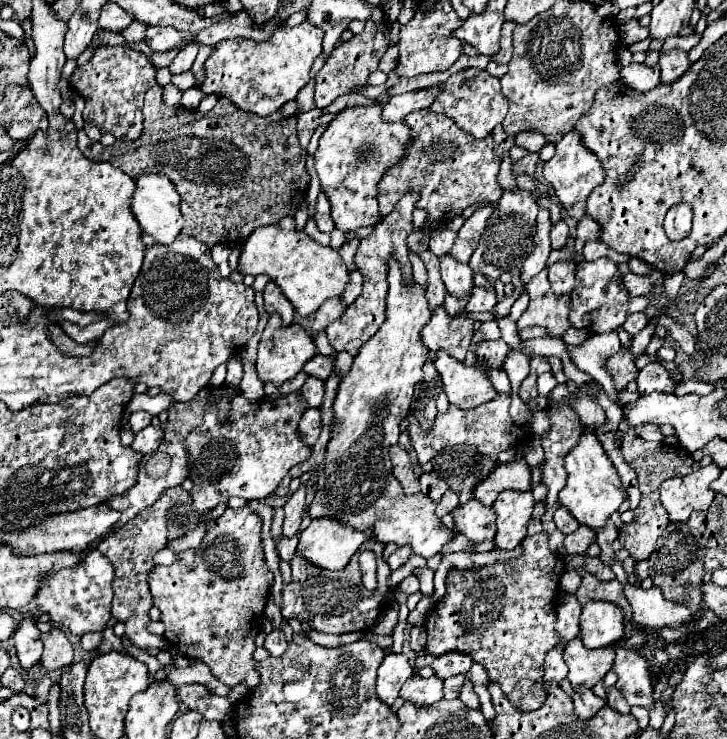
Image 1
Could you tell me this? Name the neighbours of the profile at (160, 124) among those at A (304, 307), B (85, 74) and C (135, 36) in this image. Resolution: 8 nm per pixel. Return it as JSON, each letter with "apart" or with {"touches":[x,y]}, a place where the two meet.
{"A":{"touches":[268,224]},"B":{"touches":[142,116]},"C":"apart"}

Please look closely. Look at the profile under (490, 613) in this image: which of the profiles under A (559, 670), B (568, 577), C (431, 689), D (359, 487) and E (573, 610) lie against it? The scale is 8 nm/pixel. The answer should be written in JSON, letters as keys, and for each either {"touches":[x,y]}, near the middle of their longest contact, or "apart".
{"A":{"touches":[544,659]},"B":{"touches":[560,577]},"C":"apart","D":"apart","E":{"touches":[555,621]}}

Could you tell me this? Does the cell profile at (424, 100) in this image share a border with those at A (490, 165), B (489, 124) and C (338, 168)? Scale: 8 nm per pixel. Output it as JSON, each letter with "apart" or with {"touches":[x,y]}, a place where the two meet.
{"A":{"touches":[415,110]},"B":{"touches":[436,97]},"C":{"touches":[388,120]}}

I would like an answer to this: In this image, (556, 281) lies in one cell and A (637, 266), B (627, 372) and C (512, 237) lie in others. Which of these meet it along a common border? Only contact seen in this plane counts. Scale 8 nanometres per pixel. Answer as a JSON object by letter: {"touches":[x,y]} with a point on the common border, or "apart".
{"A":"apart","B":"apart","C":"apart"}

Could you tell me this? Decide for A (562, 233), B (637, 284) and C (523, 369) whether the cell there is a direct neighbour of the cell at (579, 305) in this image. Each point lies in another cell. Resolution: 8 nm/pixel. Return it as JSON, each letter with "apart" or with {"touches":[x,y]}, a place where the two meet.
{"A":"apart","B":{"touches":[624,286]},"C":"apart"}

